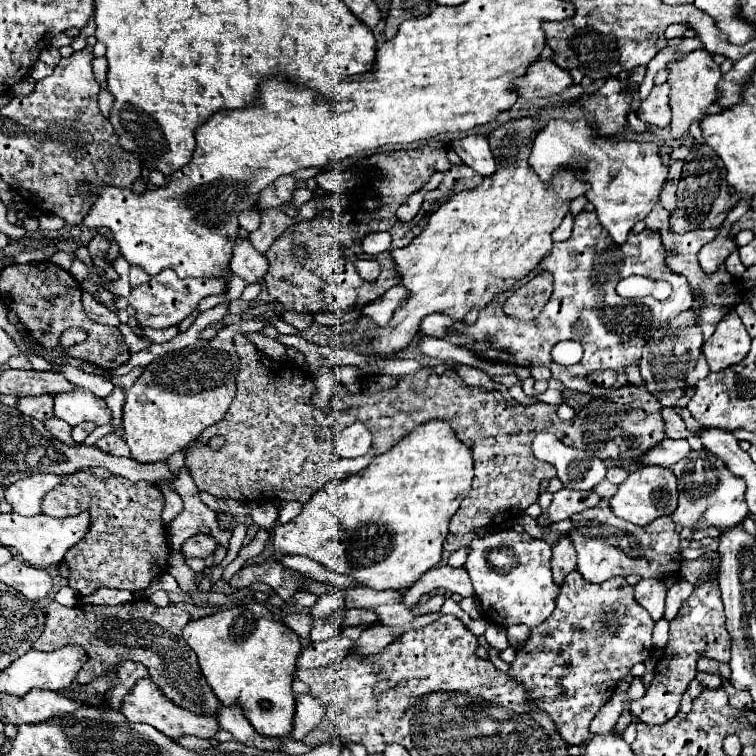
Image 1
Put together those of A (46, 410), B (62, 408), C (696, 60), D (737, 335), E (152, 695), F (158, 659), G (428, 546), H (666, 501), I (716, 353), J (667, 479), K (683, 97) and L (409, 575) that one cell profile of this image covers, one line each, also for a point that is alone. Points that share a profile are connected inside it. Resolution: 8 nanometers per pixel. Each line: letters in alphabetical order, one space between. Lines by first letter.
A
B
C K
D I
E
F
G L
H J

